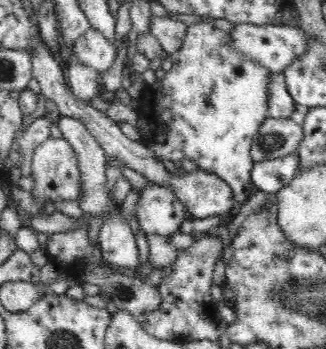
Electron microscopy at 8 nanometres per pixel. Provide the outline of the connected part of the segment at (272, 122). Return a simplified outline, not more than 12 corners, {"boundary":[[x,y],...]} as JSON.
{"boundary":[[267,117],[253,137],[254,162],[296,154],[304,138],[291,117]]}

